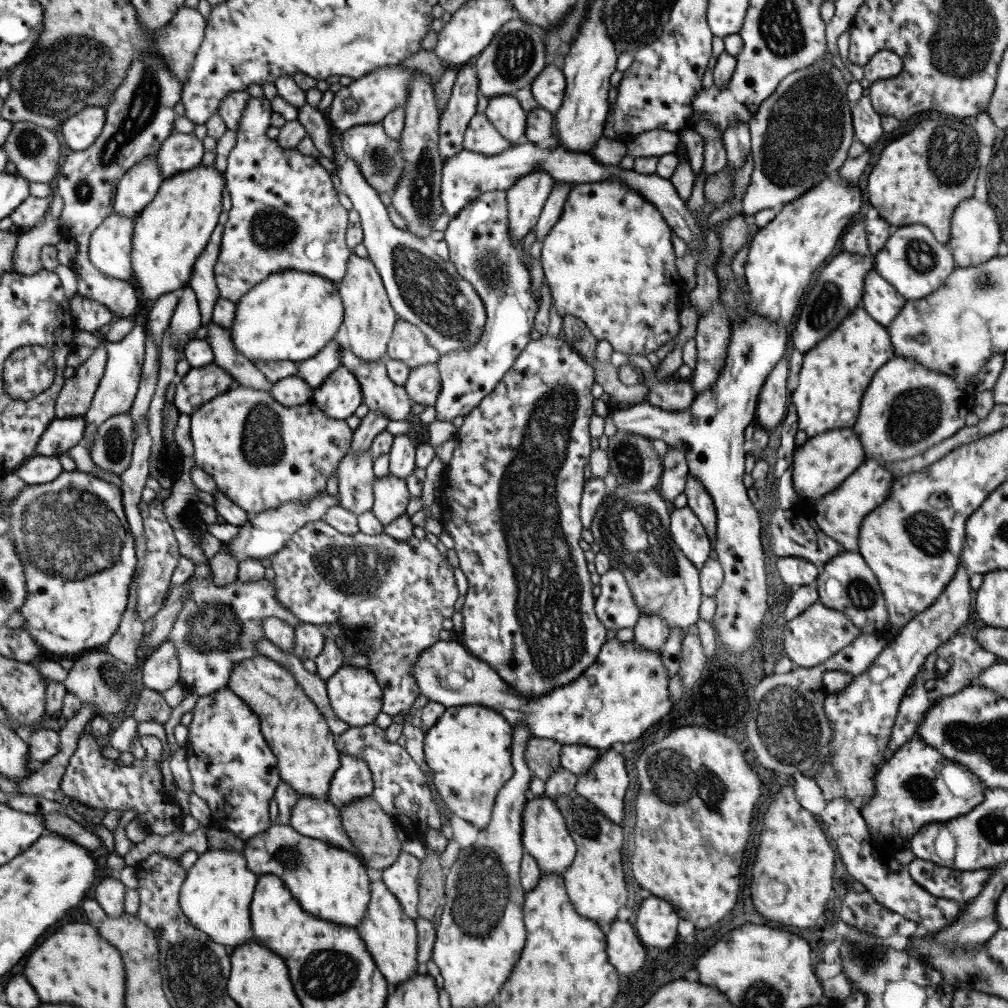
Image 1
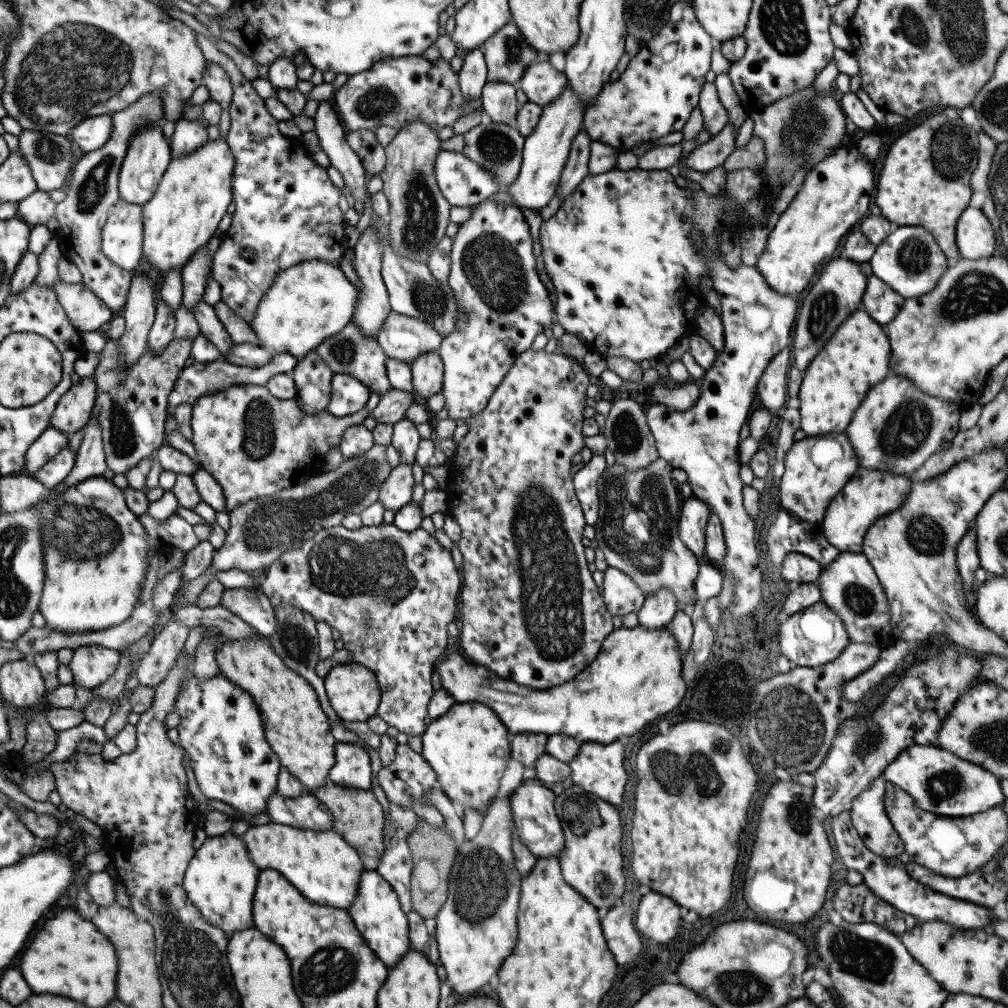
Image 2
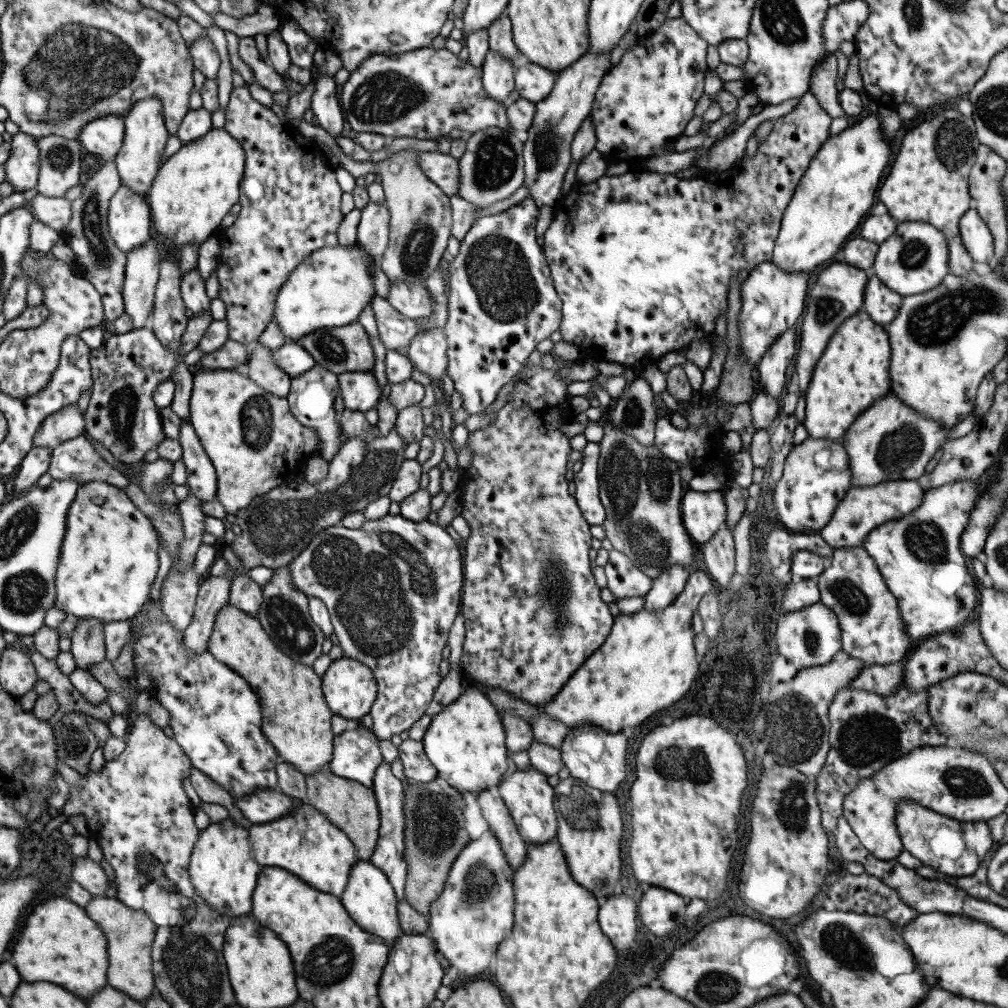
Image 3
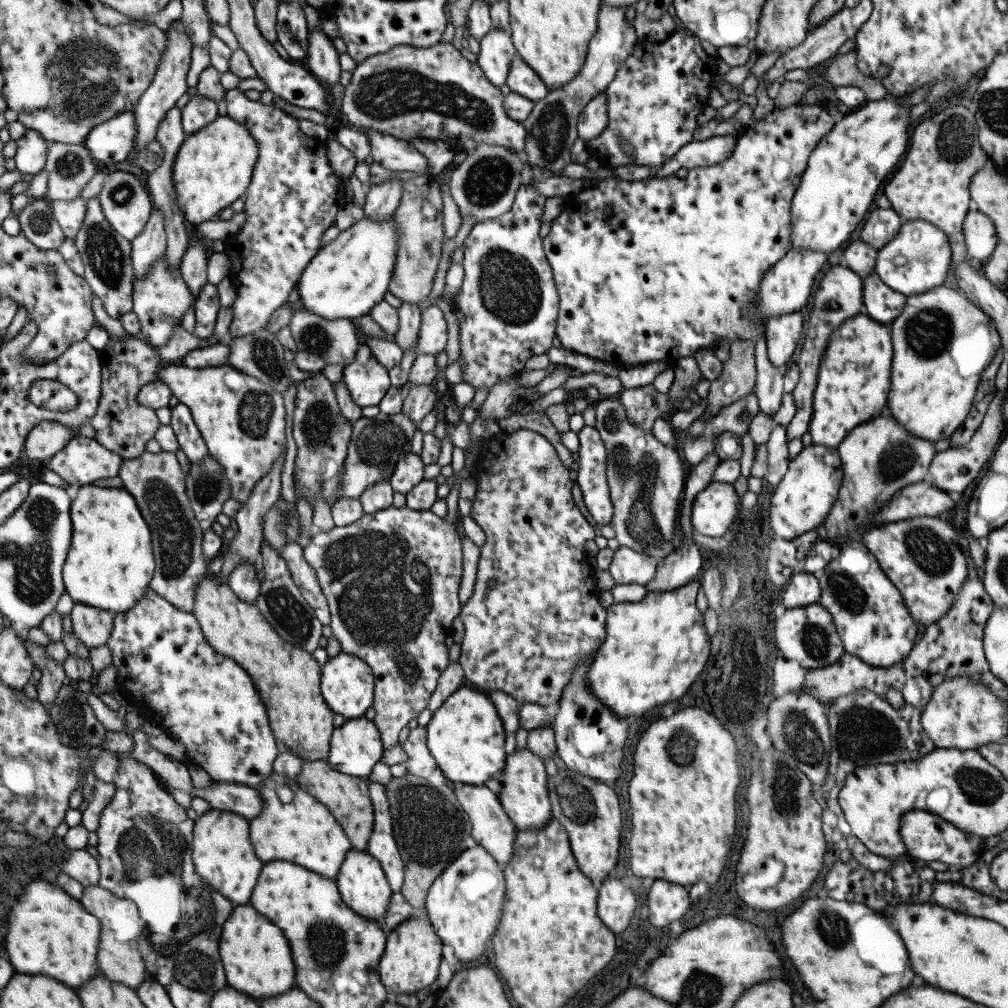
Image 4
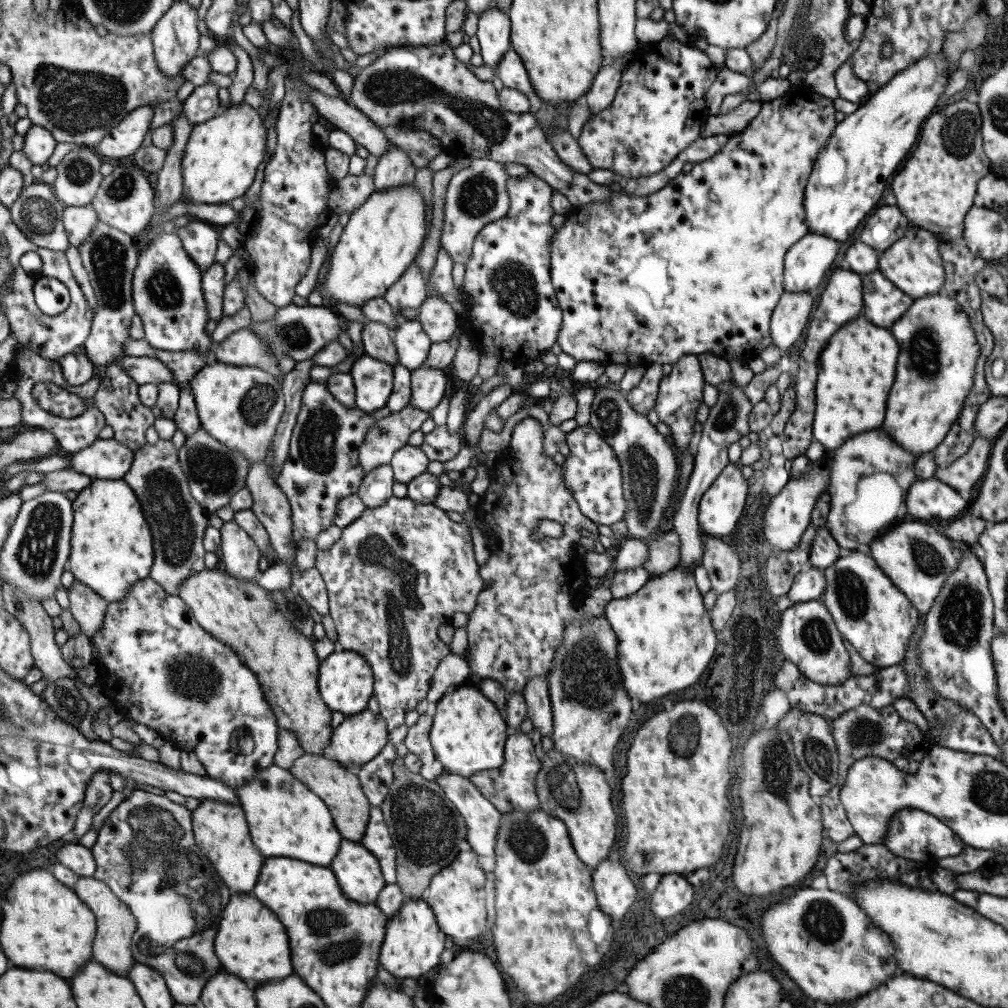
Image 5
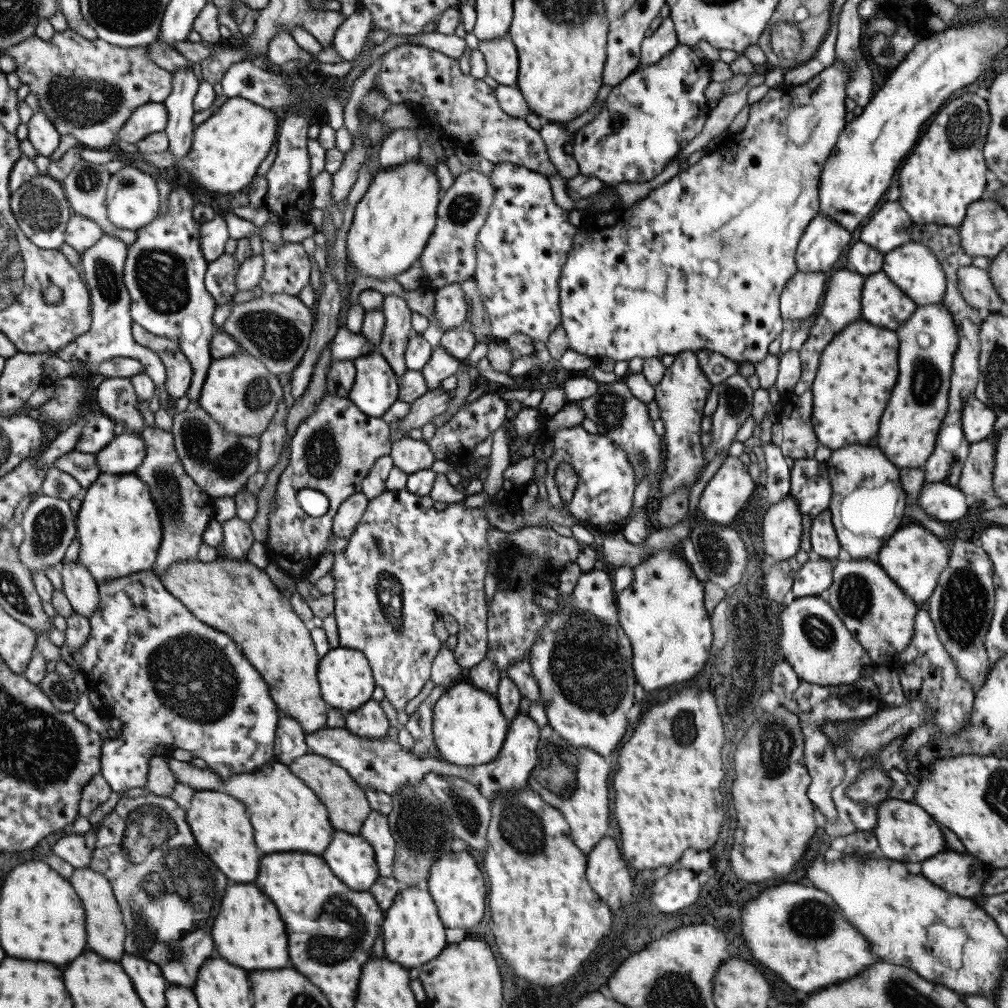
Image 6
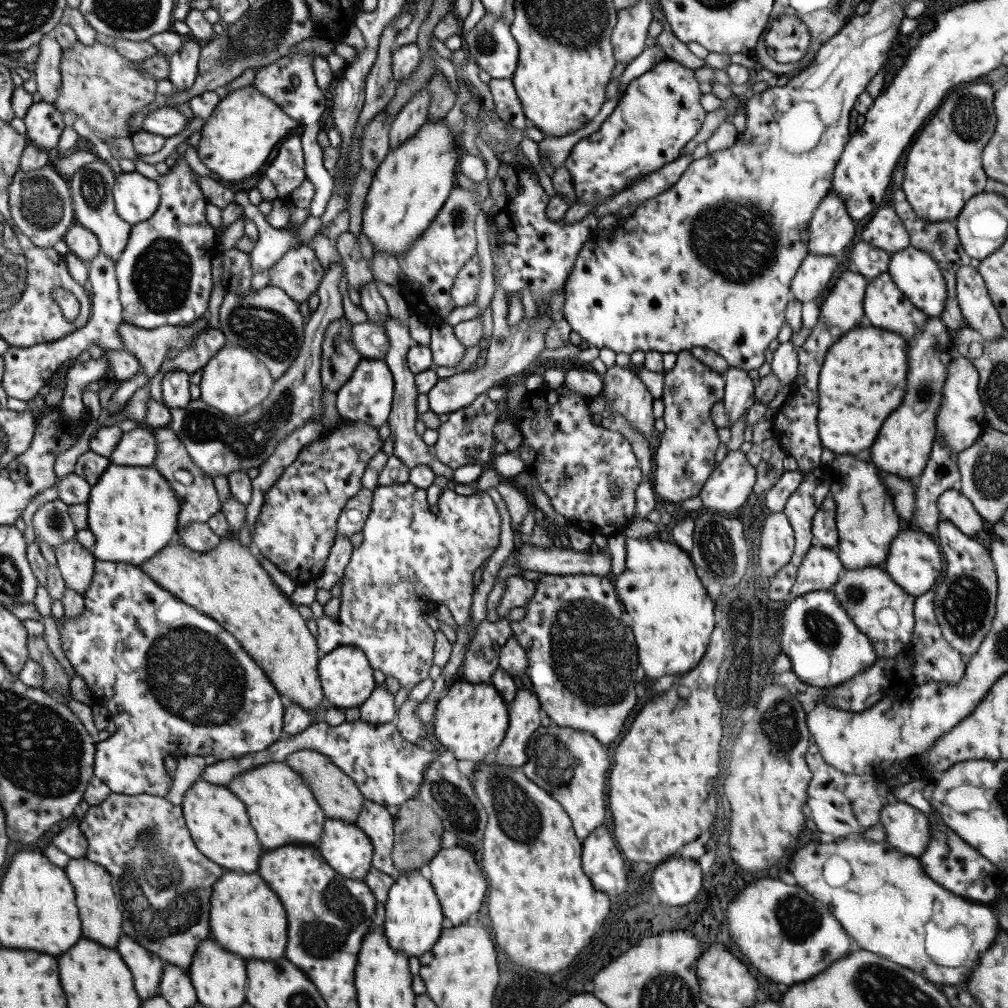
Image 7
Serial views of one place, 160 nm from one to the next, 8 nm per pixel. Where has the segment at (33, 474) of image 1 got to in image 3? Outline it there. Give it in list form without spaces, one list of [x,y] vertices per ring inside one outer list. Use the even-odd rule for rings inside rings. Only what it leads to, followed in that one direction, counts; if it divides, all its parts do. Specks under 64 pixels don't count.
[[[83,436],[70,438],[50,450],[47,474],[53,482],[76,480],[79,484],[99,481],[125,492],[127,478],[114,469]]]

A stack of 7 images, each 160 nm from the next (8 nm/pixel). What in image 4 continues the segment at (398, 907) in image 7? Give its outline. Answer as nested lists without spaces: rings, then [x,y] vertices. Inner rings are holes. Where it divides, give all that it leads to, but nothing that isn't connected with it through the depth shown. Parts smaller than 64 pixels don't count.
[[[426,916],[409,917],[407,920],[401,921],[395,925],[386,935],[386,941],[384,944],[384,951],[378,962],[378,973],[381,984],[384,986],[387,994],[391,995],[403,993],[403,994],[415,994],[417,990],[426,990],[429,984],[435,980],[437,976],[437,967],[439,966],[439,960],[441,960],[441,939],[435,934],[429,919]]]

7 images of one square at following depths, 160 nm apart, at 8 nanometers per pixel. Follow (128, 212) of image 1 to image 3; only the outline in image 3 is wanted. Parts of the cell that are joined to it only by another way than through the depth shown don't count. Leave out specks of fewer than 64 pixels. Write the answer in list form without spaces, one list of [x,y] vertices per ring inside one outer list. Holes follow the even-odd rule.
[[[154,97],[139,100],[133,104],[122,120],[124,121],[123,141],[112,163],[115,164],[120,184],[129,188],[131,192],[145,197],[153,177],[163,164],[161,154],[168,138],[162,118],[162,104]]]

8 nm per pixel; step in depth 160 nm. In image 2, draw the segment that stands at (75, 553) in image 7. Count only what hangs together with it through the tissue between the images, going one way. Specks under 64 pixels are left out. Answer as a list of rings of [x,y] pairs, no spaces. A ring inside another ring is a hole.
[[[97,645],[72,649],[72,657],[67,665],[72,672],[73,684],[86,689],[99,686],[113,674],[119,657],[120,654],[116,650]]]

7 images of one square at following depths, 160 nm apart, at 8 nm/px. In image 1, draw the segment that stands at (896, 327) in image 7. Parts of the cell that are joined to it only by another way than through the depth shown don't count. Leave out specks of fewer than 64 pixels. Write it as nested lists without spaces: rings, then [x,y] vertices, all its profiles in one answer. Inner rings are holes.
[[[873,270],[865,275],[862,291],[863,310],[881,326],[887,326],[906,301]]]

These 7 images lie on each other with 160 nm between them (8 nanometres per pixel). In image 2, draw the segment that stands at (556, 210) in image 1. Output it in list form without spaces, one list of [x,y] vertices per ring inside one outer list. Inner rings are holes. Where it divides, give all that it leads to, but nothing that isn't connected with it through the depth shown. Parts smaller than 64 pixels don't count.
[[[581,131],[571,141],[569,153],[560,174],[560,179],[556,188],[555,196],[560,196],[562,200],[573,192],[573,189],[588,175],[588,159],[589,159],[589,146],[591,140],[587,134]]]

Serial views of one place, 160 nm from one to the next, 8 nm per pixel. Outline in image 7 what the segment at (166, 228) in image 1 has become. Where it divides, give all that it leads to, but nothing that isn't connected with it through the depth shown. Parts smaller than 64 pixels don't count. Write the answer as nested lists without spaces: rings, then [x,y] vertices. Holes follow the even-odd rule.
[[[243,86],[221,99],[213,108],[201,128],[197,156],[216,180],[241,180],[256,173],[272,157],[279,142],[297,126],[298,123],[286,116],[273,100],[261,96],[251,86]]]

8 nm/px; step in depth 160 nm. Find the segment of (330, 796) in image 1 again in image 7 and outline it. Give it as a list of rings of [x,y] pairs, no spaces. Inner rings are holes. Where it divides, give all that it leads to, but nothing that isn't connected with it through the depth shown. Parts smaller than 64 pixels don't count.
[[[375,685],[368,698],[357,708],[362,721],[369,724],[385,724],[393,720],[395,706],[393,695],[387,691],[385,685]]]

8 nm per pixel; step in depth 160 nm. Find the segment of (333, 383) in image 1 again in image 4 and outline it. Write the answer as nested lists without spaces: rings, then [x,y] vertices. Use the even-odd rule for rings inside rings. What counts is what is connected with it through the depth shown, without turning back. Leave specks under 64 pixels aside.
[[[363,343],[357,347],[352,361],[344,366],[341,378],[351,400],[361,408],[378,406],[390,387],[388,371],[376,362],[369,347]]]

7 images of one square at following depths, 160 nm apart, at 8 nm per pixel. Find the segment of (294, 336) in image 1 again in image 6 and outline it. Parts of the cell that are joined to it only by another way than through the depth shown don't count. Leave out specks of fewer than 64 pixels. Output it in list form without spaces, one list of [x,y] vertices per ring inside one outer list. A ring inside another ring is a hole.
[[[418,158],[373,175],[355,205],[346,238],[347,254],[356,268],[356,275],[387,280],[417,261],[435,227],[440,197],[434,168]]]

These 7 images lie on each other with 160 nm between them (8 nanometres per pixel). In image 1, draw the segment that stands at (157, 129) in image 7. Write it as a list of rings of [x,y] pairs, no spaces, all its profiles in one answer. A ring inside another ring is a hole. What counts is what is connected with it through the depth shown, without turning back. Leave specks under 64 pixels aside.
[[[85,107],[75,115],[65,119],[57,134],[67,149],[83,151],[95,142],[104,126],[104,108]]]

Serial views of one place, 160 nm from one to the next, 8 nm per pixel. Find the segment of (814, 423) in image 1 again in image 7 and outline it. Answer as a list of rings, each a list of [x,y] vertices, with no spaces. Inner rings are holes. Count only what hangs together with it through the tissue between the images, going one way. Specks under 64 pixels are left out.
[[[855,328],[845,332],[825,353],[825,362],[818,376],[818,409],[816,427],[823,448],[837,454],[853,453],[865,455],[872,445],[881,422],[891,410],[901,404],[907,376],[907,344],[901,336],[877,328]]]

